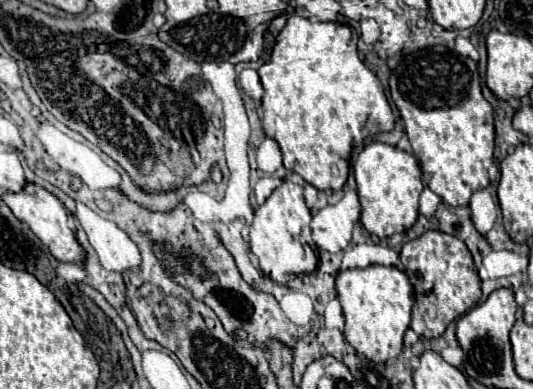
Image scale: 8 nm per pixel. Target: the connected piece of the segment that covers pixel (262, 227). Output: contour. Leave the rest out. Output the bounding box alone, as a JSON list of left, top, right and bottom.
[249,180,317,284]

